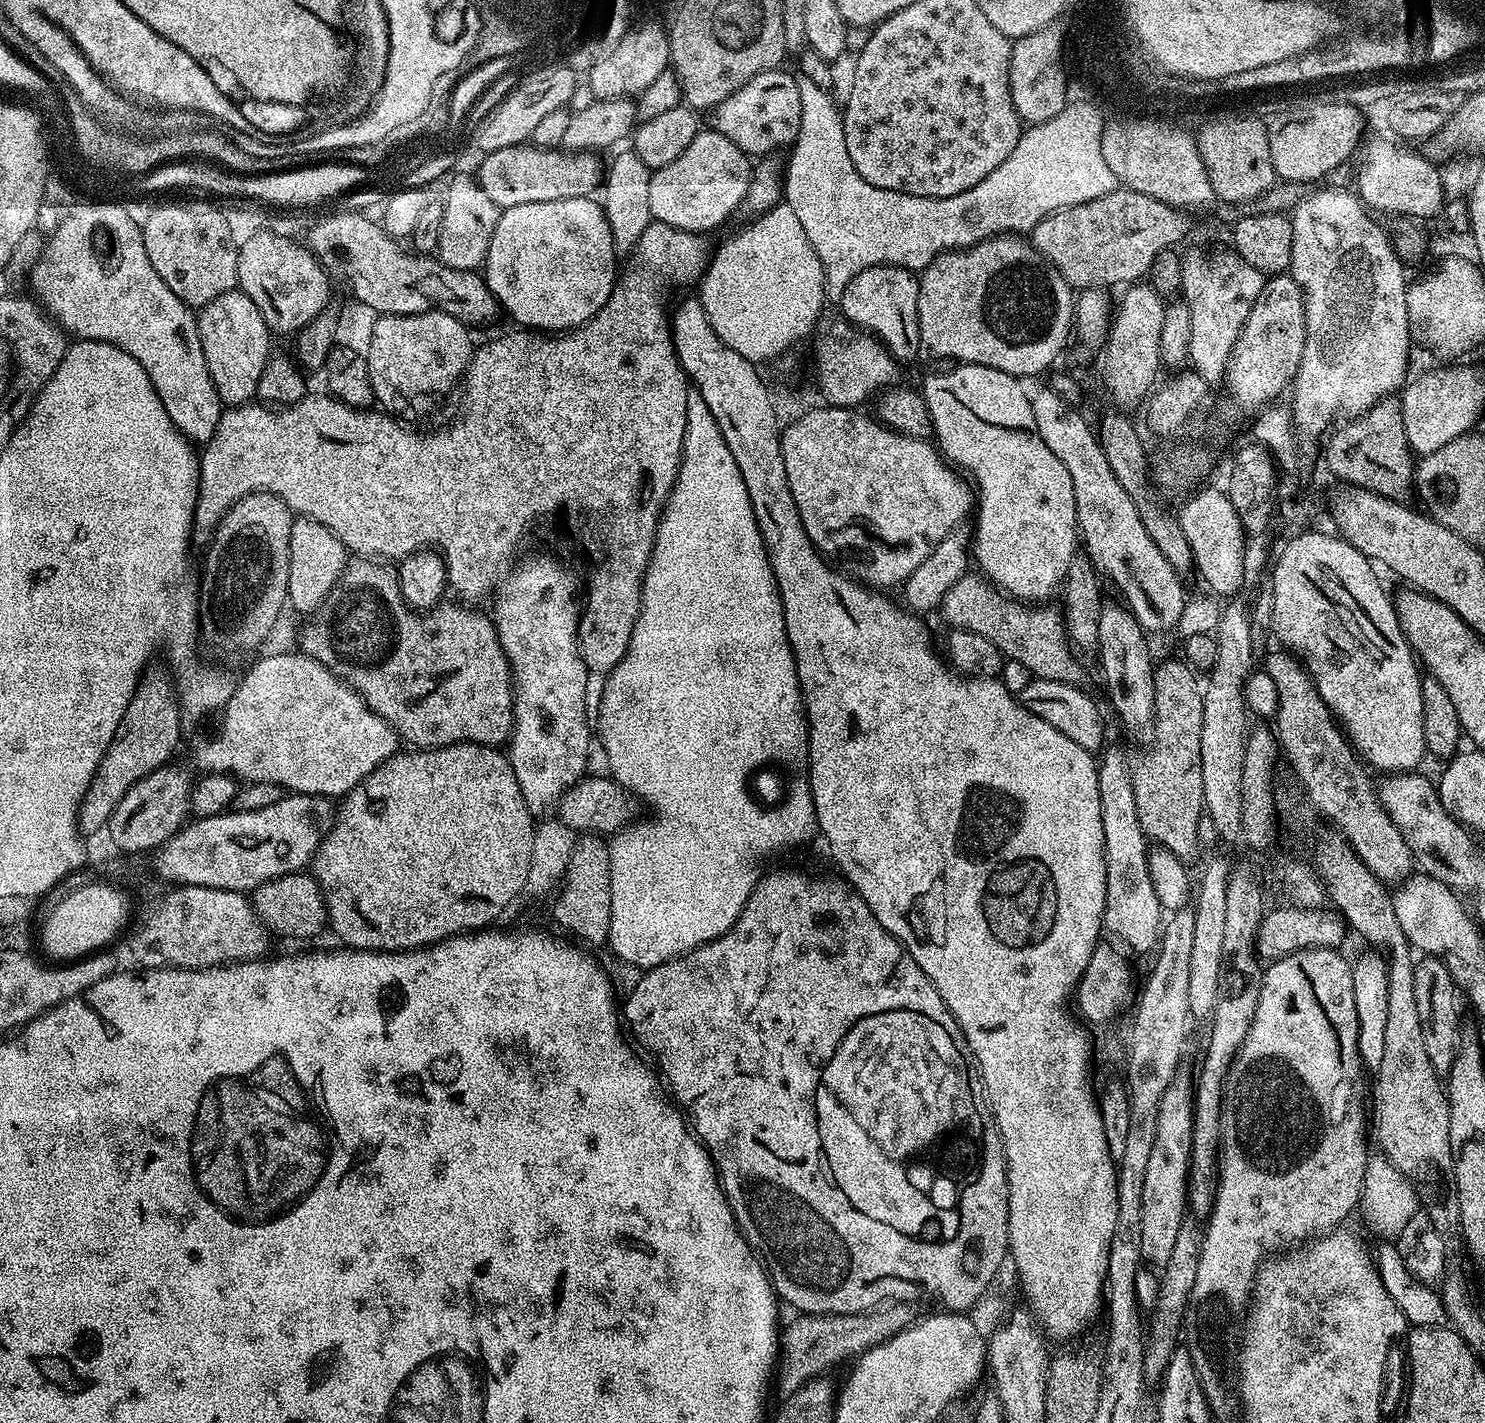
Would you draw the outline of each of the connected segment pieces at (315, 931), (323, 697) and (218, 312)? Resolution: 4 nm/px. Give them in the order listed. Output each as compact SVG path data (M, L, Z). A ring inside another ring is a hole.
M299 871L289 876L279 876L277 880L268 880L251 893L250 899L256 917L263 922L269 933L276 935L277 932L292 940L312 940L328 928L328 906L315 875Z
M293 650L293 652L276 652L273 656L261 655L255 661L256 665L244 676L244 681L239 681L238 687L233 691L232 697L222 709L224 721L220 724L220 733L213 738L209 744L204 744L196 752L196 764L205 773L221 772L227 776L235 776L237 781L247 782L249 785L258 783L274 783L281 786L292 794L301 796L323 796L325 798L343 798L355 788L363 785L364 779L382 764L388 763L393 756L397 755L398 737L396 731L378 714L374 714L366 706L366 702L350 686L346 686L326 666L307 656L304 652Z
M233 290L199 309L198 323L202 350L206 354L206 366L210 370L210 378L218 390L221 401L228 406L249 403L256 396L258 382L270 359L270 329L258 306L250 302L246 293Z

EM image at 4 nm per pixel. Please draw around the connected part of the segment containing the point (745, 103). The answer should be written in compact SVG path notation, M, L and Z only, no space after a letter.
M773 70L758 74L711 113L711 127L730 138L730 142L734 142L734 146L738 146L738 150L742 150L750 158L768 158L771 157L768 156L771 152L784 147L787 149L796 143L802 122L800 86L796 76L794 78L784 71Z

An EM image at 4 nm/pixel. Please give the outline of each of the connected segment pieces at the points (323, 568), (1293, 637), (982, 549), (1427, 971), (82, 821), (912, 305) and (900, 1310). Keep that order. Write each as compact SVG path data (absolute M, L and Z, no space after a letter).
M296 518L292 521L290 530L290 582L288 583L288 604L296 612L308 612L315 614L324 607L325 600L331 596L336 584L340 581L344 569L350 563L350 553L345 548L344 543L330 531L326 526L322 526L313 520Z
M1308 532L1298 540L1292 540L1284 548L1284 553L1276 560L1276 569L1271 569L1270 587L1274 590L1274 618L1272 619L1272 630L1275 639L1280 639L1287 651L1302 658L1302 663L1308 669L1308 675L1316 684L1316 689L1326 706L1332 711L1333 717L1338 721L1339 727L1346 733L1353 749L1369 765L1381 768L1384 774L1408 774L1426 760L1426 749L1424 746L1424 734L1422 732L1422 679L1421 669L1411 648L1408 647L1406 638L1400 629L1400 623L1396 617L1394 600L1391 595L1384 593L1380 580L1376 577L1377 569L1371 560L1365 558L1354 546L1350 546L1345 540L1335 535L1327 536L1324 532Z
M960 364L953 372L944 372L941 376L932 376L925 382L922 395L929 410L929 418L932 420L932 435L935 447L940 455L949 461L953 468L959 470L975 488L974 496L974 520L976 516L976 537L970 540L970 556L976 559L979 575L987 580L993 588L1004 593L1005 596L1029 606L1040 606L1052 595L1061 591L1067 578L1067 571L1071 569L1072 559L1078 553L1078 525L1076 522L1076 503L1074 502L1074 482L1070 482L1070 470L1066 470L1064 463L1054 454L1050 454L1050 448L1040 440L1038 430L1034 426L1034 410L1029 393L1024 393L1024 388L1017 377L1006 374L1002 370L986 368L981 364Z
M1424 958L1421 961L1414 970L1414 1002L1418 1005L1418 1022L1422 1022L1422 1042L1426 1046L1430 1066L1437 1074L1447 1074L1454 1066L1462 1031L1460 1008L1456 1005L1458 989L1452 981L1450 970L1446 970L1440 960Z
M145 671L140 677L140 684L116 731L117 737L106 750L96 777L80 803L78 823L81 833L96 832L99 828L101 831L114 814L118 802L122 802L126 790L130 790L134 782L146 778L146 774L165 767L175 757L172 755L180 744L182 729L178 693L173 677L167 671L152 671Z
M887 266L870 268L853 278L838 297L839 315L879 340L897 362L912 360L922 352L918 322L919 293L920 281L913 273Z
M892 1304L875 1312L863 1312L862 1314L848 1314L846 1316L805 1316L797 1315L797 1320L788 1324L788 1329L781 1331L778 1336L778 1363L774 1369L774 1388L780 1391L781 1397L794 1394L807 1380L815 1380L823 1377L827 1368L840 1364L843 1360L855 1361L857 1356L869 1352L874 1346L886 1342L891 1336L896 1336L913 1323L913 1309L909 1305Z

